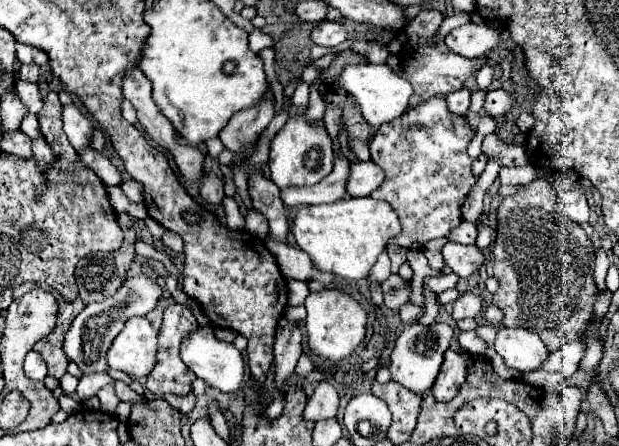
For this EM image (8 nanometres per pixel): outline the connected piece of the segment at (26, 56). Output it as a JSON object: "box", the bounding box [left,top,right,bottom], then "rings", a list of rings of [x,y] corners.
{"box":[16,44,48,66],"rings":[[[16,44],[16,56],[22,64],[36,64],[36,66],[44,66],[48,62],[46,52],[34,48],[34,46],[26,46],[26,44]]]}

